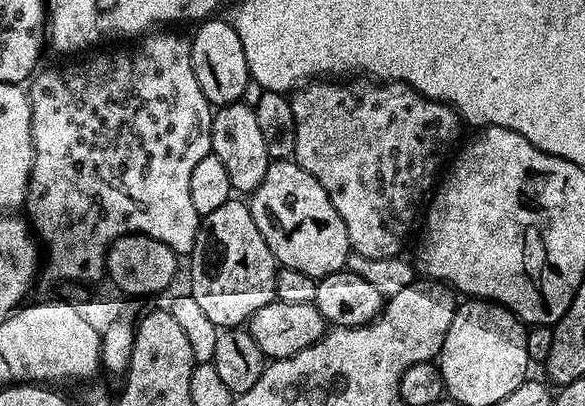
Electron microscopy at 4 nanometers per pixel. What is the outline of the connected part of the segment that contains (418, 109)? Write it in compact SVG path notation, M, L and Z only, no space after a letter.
M311 80L300 85L290 95L290 100L293 108L293 120L297 124L294 161L319 181L321 188L325 188L329 200L333 200L333 208L337 208L341 220L345 220L345 228L349 232L352 251L370 258L400 257L404 253L403 245L407 242L411 221L415 218L415 205L418 204L419 197L423 193L426 195L436 185L437 178L434 178L434 174L438 172L439 165L442 164L443 157L447 154L447 146L453 145L455 137L459 134L459 126L461 127L459 115L446 102L436 102L433 98L419 94L412 86L406 86L404 82L397 81L380 84L375 80Z

